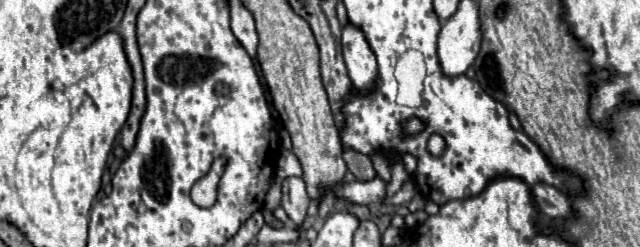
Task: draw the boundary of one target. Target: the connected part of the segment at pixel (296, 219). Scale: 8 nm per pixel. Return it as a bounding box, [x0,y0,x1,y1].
[282,178,310,228]

